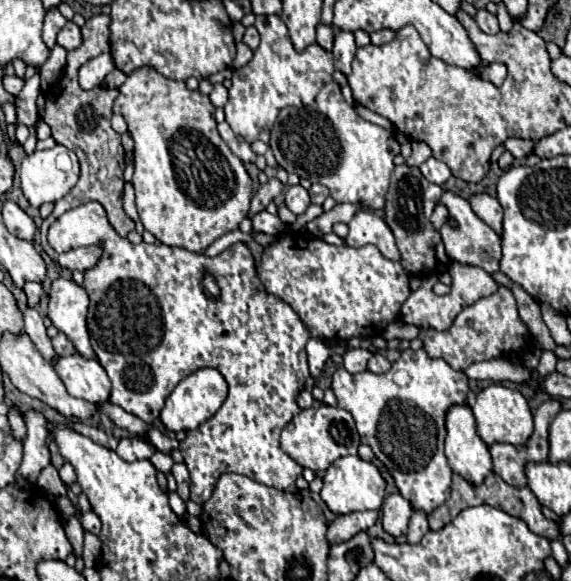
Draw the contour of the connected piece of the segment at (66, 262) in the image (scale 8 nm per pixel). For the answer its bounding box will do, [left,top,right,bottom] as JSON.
[44,244,102,270]

